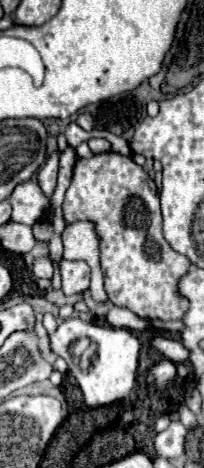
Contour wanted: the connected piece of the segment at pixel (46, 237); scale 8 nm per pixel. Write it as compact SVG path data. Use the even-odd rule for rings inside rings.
M41 221L32 227L34 237L37 241L49 242L53 235L53 227L48 221Z

